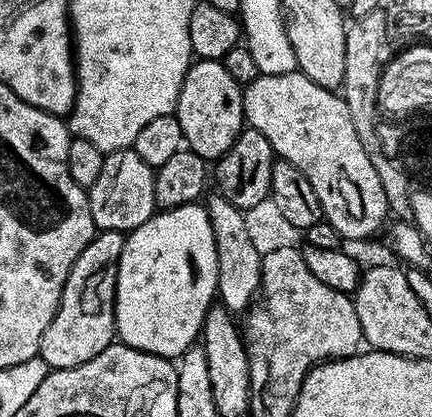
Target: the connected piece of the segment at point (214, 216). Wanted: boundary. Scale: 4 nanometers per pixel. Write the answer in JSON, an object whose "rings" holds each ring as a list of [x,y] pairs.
{"rings":[[[207,196],[204,204],[208,211],[208,219],[212,223],[212,235],[216,239],[216,259],[218,260],[216,297],[232,314],[242,315],[249,310],[252,302],[259,296],[262,283],[262,255],[252,247],[251,238],[247,234],[245,212],[228,203],[226,197],[213,196]]]}

